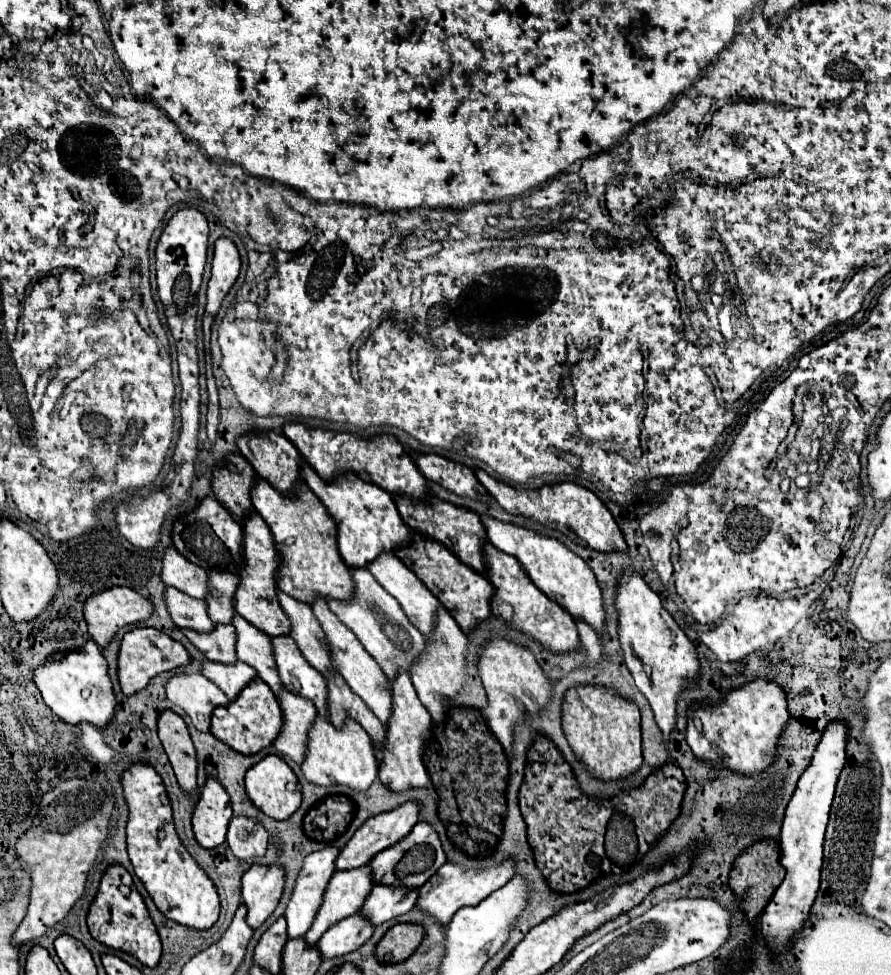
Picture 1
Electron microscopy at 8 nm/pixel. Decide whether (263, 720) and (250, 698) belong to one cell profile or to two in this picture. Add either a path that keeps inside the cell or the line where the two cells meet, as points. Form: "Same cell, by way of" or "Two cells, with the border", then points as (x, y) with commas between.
Same cell, by way of (267, 717)

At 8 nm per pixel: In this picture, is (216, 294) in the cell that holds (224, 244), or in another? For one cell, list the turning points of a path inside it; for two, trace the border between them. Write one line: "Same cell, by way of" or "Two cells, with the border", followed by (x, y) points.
Same cell, by way of (220, 270)

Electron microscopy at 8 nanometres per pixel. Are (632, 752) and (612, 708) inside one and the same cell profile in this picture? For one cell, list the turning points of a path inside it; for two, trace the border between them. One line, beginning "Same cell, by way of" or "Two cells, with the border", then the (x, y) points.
Same cell, by way of (629, 752), (621, 720)

